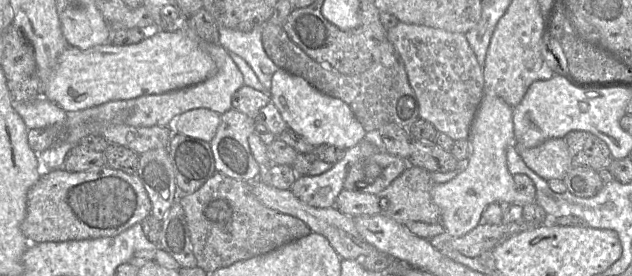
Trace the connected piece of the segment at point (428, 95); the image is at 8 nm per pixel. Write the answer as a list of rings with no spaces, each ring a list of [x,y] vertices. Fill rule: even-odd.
[[[399,22],[387,30],[387,37],[403,60],[408,81],[419,103],[420,118],[430,122],[437,131],[448,135],[454,141],[468,139],[484,95],[484,75],[465,34]]]

